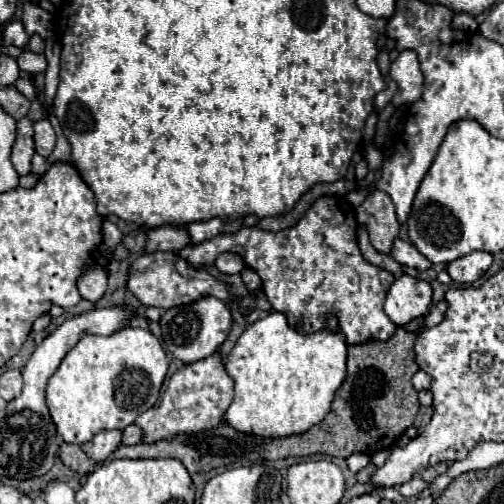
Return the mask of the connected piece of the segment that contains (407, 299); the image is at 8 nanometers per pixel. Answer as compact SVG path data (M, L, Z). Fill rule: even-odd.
M411 275L399 277L385 299L385 313L395 325L405 325L415 317L427 315L431 305L431 285Z

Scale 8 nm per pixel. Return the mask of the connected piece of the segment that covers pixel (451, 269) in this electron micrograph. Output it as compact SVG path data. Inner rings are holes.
M473 251L461 259L455 259L453 263L447 265L447 273L451 279L459 285L465 283L475 283L485 275L485 271L491 267L493 255L487 251Z

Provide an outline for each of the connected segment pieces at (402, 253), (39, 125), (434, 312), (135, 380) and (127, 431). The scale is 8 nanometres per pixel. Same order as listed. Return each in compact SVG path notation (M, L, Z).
M395 239L391 255L393 255L393 259L397 263L401 263L401 265L405 265L409 269L415 269L415 271L427 271L433 265L425 255L421 255L417 251L417 247L413 247L413 243L403 241L403 239Z
M47 119L35 123L35 151L43 157L49 157L55 147L55 131Z
M439 301L439 303L431 309L431 313L425 317L423 327L427 329L427 327L435 327L437 323L441 323L441 319L443 319L443 315L445 315L445 309L447 309L447 303L445 303L445 301Z
M125 327L117 335L85 335L61 361L57 371L47 381L47 407L51 413L51 419L57 427L57 433L63 437L65 443L87 443L93 435L97 435L103 429L123 429L125 423L121 421L123 413L115 405L115 377L123 371L133 371L131 385L143 385L151 387L151 397L145 409L153 407L161 383L167 375L169 359L159 343L159 339L139 327Z
M133 423L133 425L123 429L123 441L121 443L123 445L137 445L141 441L141 437L143 437L143 429Z

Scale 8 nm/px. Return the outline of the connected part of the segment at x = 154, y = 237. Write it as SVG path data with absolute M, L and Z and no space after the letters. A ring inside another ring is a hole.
M161 225L157 229L147 231L147 241L145 241L145 253L155 253L155 251L181 251L181 247L189 245L189 237L185 229L175 229L171 225Z

